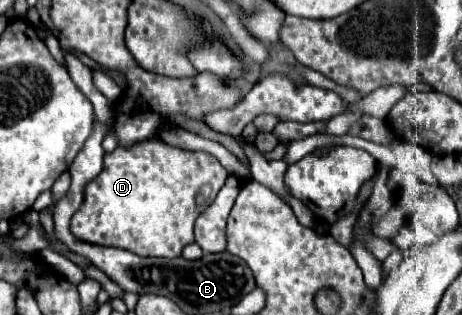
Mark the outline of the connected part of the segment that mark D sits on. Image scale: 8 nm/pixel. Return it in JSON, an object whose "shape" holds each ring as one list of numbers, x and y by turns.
{"shape":[[162,140,140,142,132,150,120,150,104,156,104,168,92,184,86,186,84,204,72,216,72,232,76,238,90,244,110,244,132,250,142,256,176,258,184,246,194,242,194,222,210,206,228,178,226,168,208,152,188,152,174,148]]}

